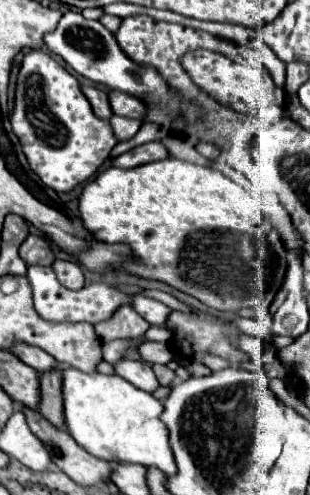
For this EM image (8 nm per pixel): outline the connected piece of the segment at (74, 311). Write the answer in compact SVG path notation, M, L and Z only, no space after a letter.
M32 265L28 267L26 273L32 289L34 289L34 307L40 313L40 317L44 317L46 321L86 321L86 323L100 323L100 321L108 321L120 307L124 305L132 305L132 295L118 291L112 285L106 283L92 283L88 287L82 287L78 291L68 291L66 287L62 287L56 279L56 273L52 267L42 267L42 265Z

